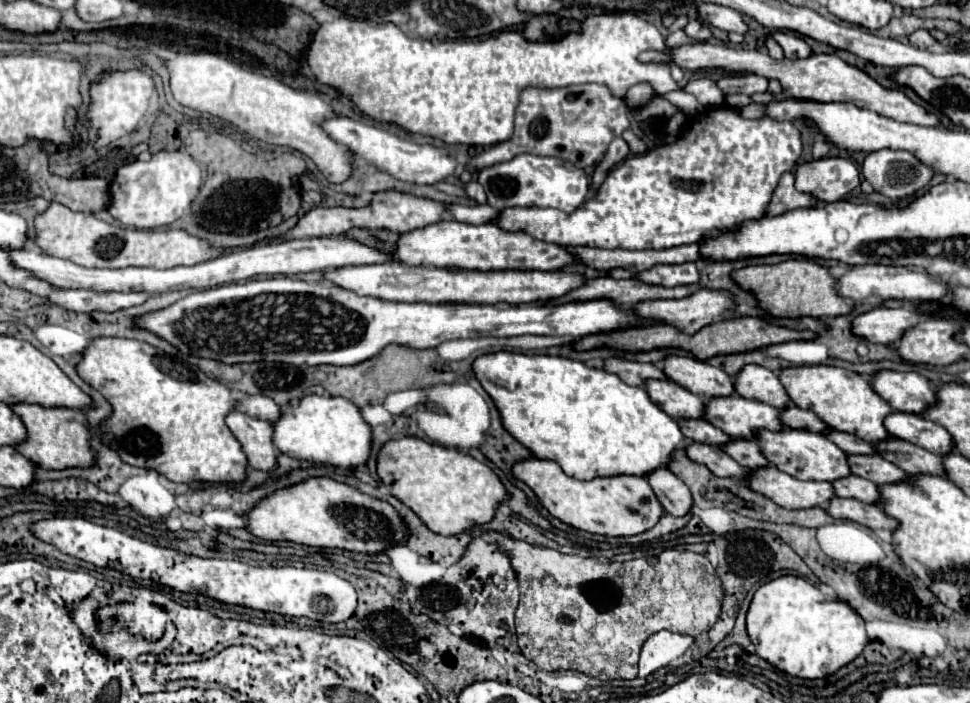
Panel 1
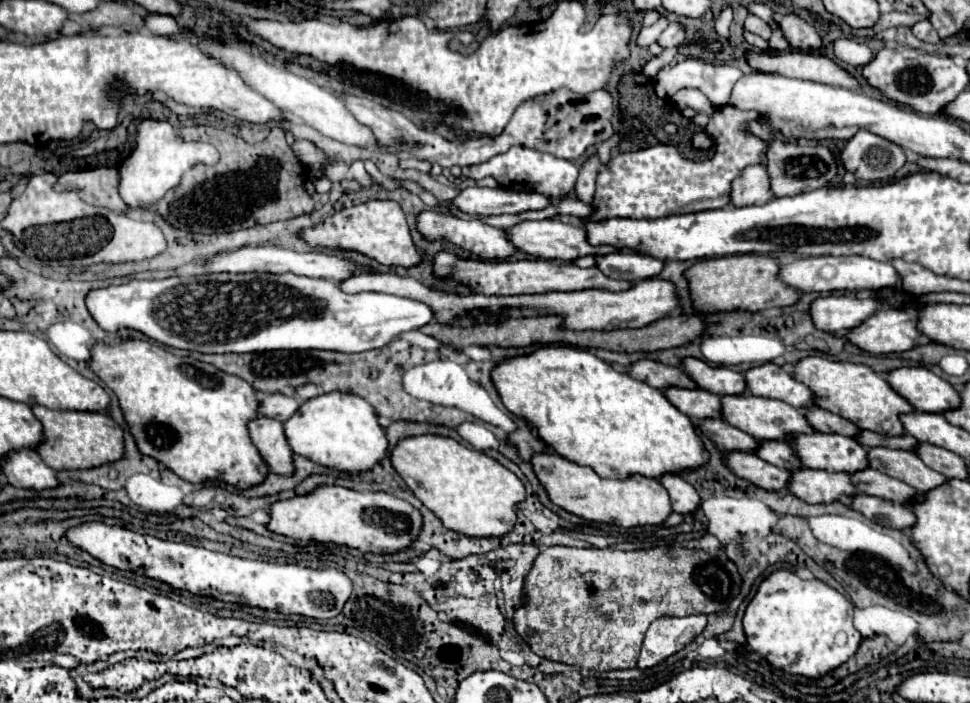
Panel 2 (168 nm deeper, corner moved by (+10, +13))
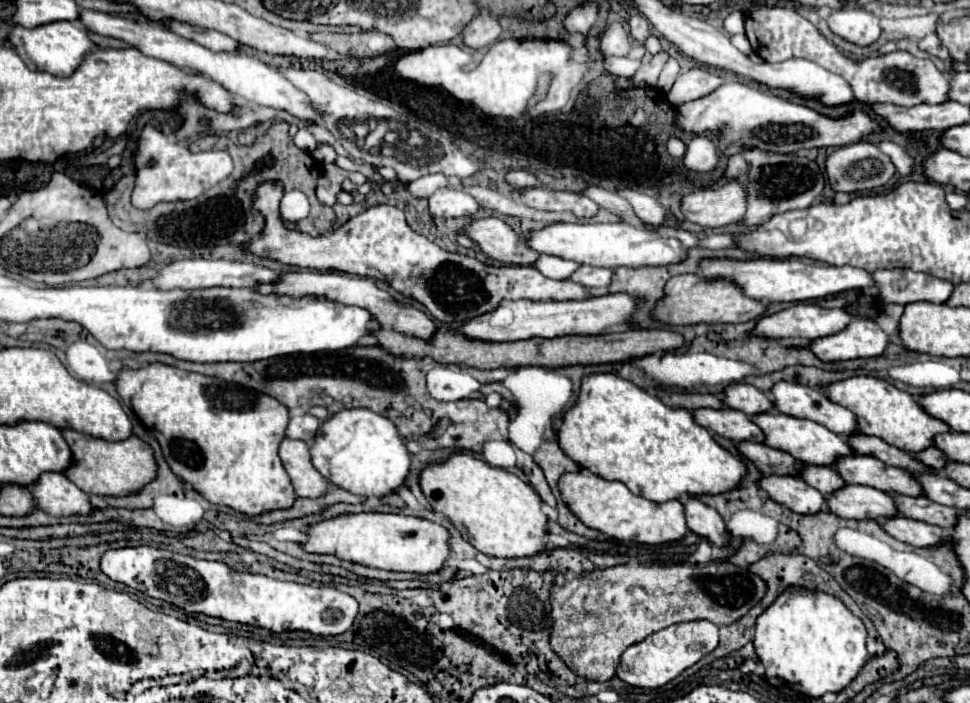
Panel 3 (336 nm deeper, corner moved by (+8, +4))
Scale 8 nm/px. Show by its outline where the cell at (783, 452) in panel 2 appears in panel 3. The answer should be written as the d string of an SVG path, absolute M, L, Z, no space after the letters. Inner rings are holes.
M808 464L806 470L802 470L802 480L806 484L810 484L812 488L820 490L822 494L828 494L828 496L846 486L844 478L826 466L810 466Z

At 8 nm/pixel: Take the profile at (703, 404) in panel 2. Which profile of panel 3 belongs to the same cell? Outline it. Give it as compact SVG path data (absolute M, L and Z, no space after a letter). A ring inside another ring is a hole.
M702 408L702 410L694 412L694 420L700 426L704 426L724 438L730 438L734 442L744 442L744 440L764 442L764 432L752 422L750 416L746 416L740 410Z

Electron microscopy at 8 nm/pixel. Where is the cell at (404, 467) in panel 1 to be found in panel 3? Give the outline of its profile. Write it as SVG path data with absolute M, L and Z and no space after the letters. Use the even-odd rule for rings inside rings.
M454 454L444 464L428 466L420 478L420 486L432 508L446 514L478 552L496 558L528 558L544 550L544 540L548 536L548 516L542 512L542 500L538 492L516 474L494 468L470 454Z

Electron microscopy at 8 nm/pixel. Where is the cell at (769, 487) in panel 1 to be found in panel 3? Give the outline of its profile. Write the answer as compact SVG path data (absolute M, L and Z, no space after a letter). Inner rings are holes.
M852 484L828 496L828 508L842 518L854 520L882 520L896 518L900 514L890 494L876 488Z

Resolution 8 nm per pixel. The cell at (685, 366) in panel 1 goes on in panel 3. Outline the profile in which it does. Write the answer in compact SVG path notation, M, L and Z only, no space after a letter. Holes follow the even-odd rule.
M732 384L724 390L722 396L724 396L724 404L728 408L740 410L748 416L756 416L756 414L774 410L774 402L770 400L770 396L750 384Z

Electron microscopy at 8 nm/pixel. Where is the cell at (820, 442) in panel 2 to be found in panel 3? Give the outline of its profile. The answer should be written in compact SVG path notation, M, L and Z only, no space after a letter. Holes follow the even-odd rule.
M850 456L840 458L834 470L848 482L848 484L862 484L882 492L896 492L904 496L924 496L922 484L914 478L914 474L900 470L896 466L888 466L878 458L870 456Z

